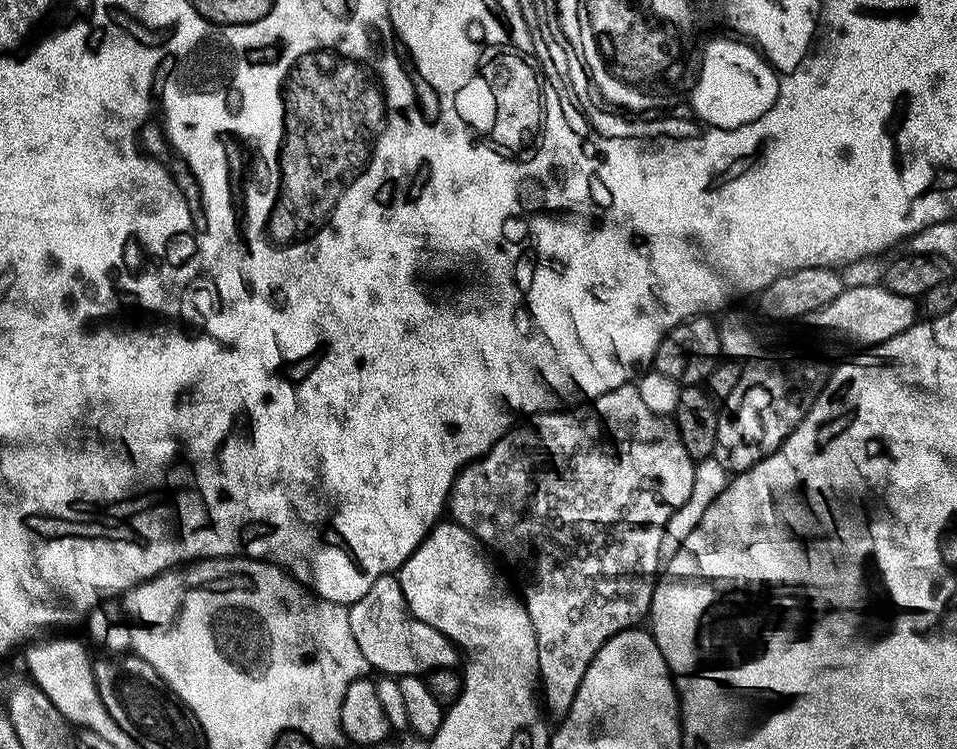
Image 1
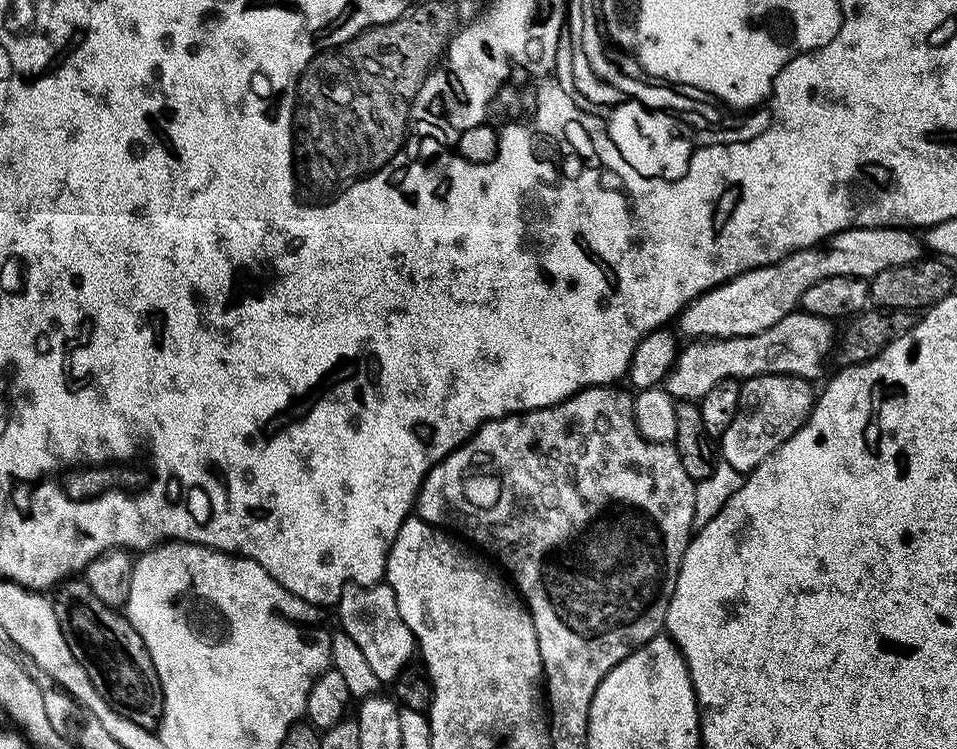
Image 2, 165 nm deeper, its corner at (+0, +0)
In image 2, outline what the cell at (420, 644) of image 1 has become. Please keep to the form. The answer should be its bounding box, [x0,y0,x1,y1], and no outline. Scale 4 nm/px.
[339,582,417,682]

